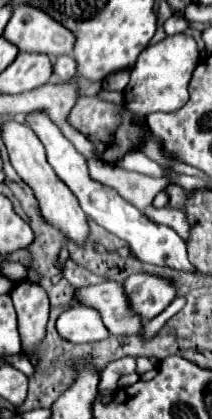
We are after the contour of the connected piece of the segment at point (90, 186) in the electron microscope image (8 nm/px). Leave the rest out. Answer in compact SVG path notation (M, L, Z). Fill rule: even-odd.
M33 110L25 116L27 126L39 136L39 140L43 142L45 150L47 150L47 160L53 166L55 174L71 188L71 192L77 196L79 206L83 208L83 212L93 218L99 226L107 228L109 232L113 232L115 236L123 238L131 252L135 254L135 258L139 258L141 262L149 262L149 264L159 264L159 266L171 266L179 271L194 272L195 267L189 262L186 256L186 244L173 232L167 230L161 224L151 222L147 216L143 216L141 212L137 212L137 208L133 208L129 202L121 200L121 196L117 196L117 192L113 192L113 188L97 184L89 178L87 172L87 164L85 158L75 150L75 146L61 134L61 130L49 120L49 116L41 110Z

